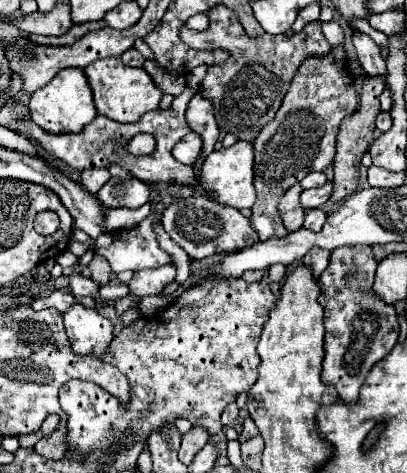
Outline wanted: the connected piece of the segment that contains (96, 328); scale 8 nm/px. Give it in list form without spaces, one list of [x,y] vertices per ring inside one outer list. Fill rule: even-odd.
[[[74,303],[66,313],[62,313],[62,317],[66,335],[78,355],[92,353],[94,357],[100,357],[106,351],[112,341],[112,323],[104,315],[96,309]]]

